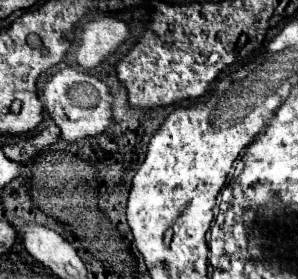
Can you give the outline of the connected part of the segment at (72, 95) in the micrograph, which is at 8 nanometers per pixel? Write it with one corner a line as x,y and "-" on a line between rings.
62,68
60,72
52,74
50,80
44,84
44,106
54,120
56,126
62,130
64,140
80,140
86,136
102,134
110,128
112,122
112,94
110,88
92,74
84,74
74,68

